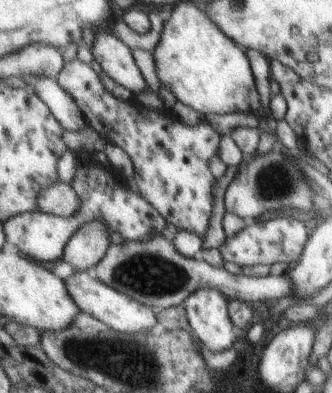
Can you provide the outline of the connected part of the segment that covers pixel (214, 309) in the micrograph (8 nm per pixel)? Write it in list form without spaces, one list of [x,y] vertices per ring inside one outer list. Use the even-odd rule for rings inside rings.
[[[203,288],[192,292],[181,305],[184,307],[192,335],[199,339],[202,347],[209,352],[221,352],[233,346],[231,342],[235,338],[235,332],[231,326],[231,318],[227,316],[227,302],[221,298],[221,293]]]

